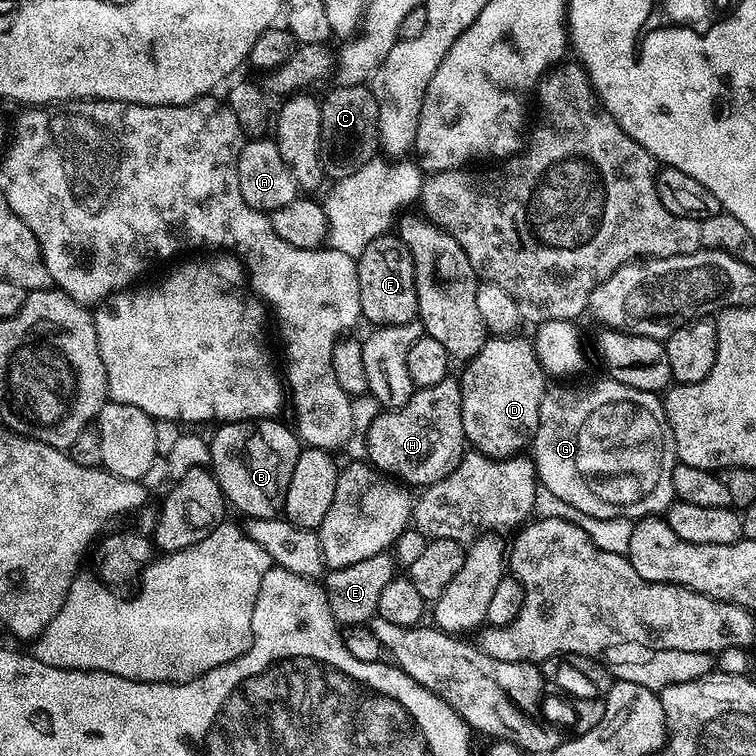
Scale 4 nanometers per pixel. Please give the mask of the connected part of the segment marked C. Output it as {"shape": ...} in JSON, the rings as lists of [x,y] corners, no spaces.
{"shape":[[[347,82],[341,85],[341,88],[330,89],[320,100],[320,164],[324,168],[325,177],[332,182],[361,170],[362,166],[378,156],[381,147],[378,102],[371,87]]]}

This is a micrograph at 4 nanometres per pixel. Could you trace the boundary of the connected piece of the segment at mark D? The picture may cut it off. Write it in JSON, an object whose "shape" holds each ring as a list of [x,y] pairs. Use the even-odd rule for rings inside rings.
{"shape":[[[520,334],[498,336],[484,341],[482,350],[463,365],[464,373],[458,376],[462,390],[462,426],[465,441],[475,451],[494,460],[507,460],[531,445],[538,430],[538,410],[546,391],[546,373],[536,357],[531,339],[523,340]]]}

